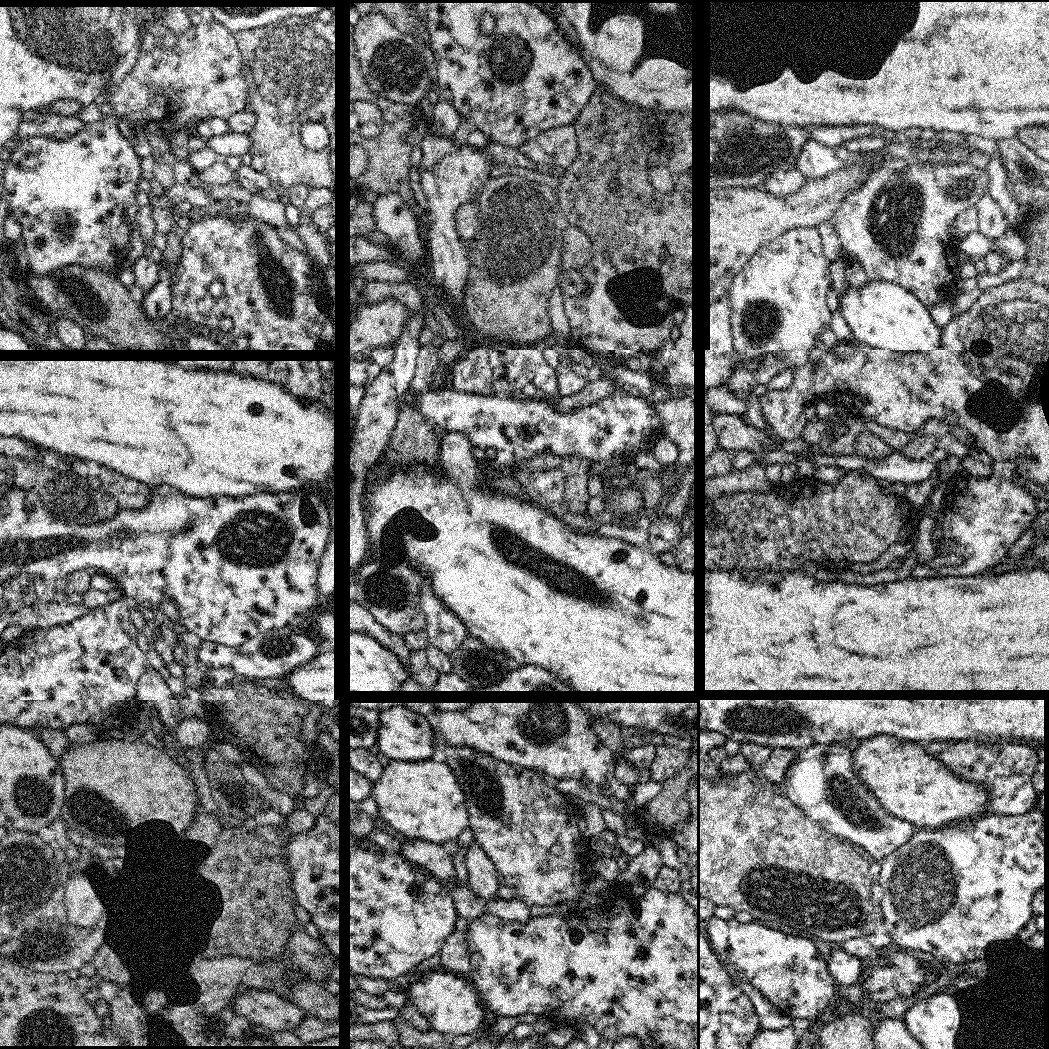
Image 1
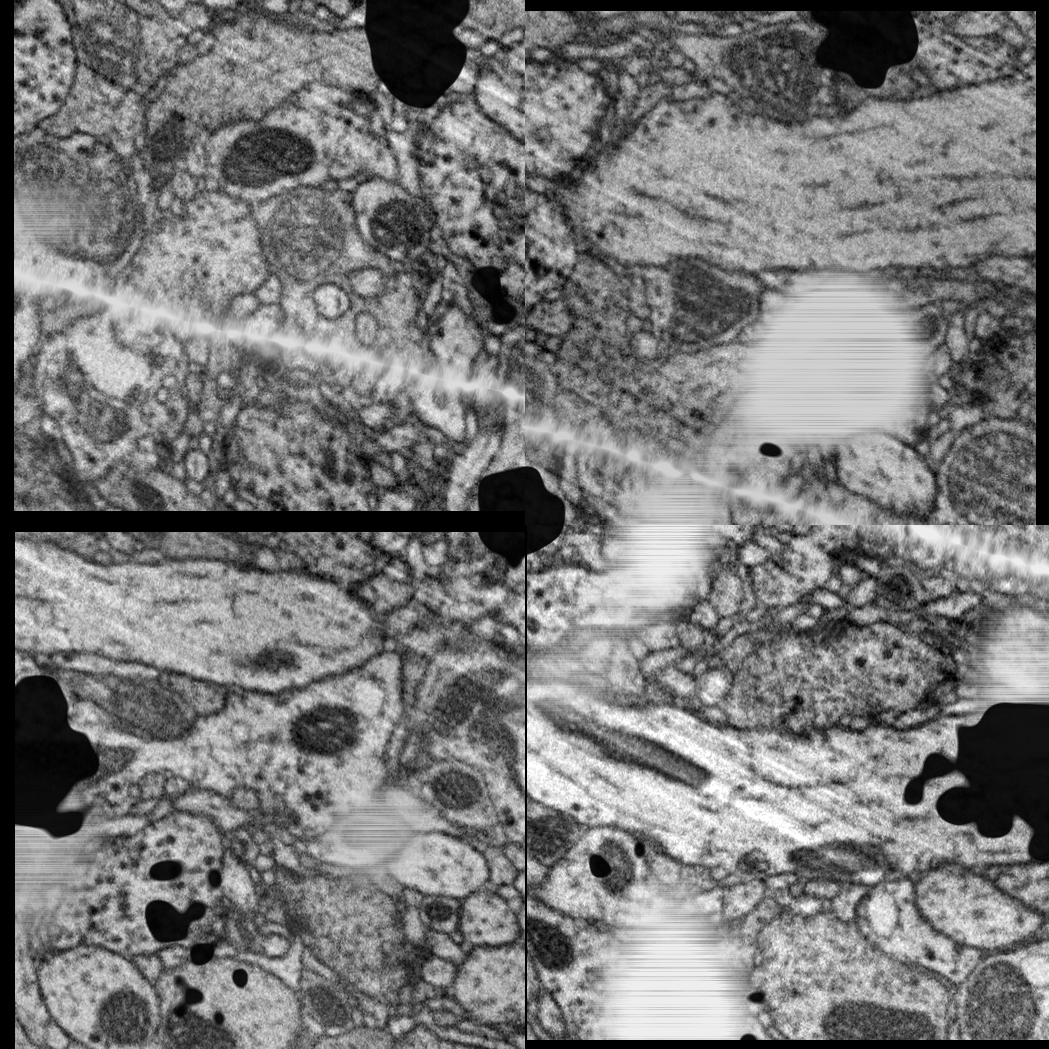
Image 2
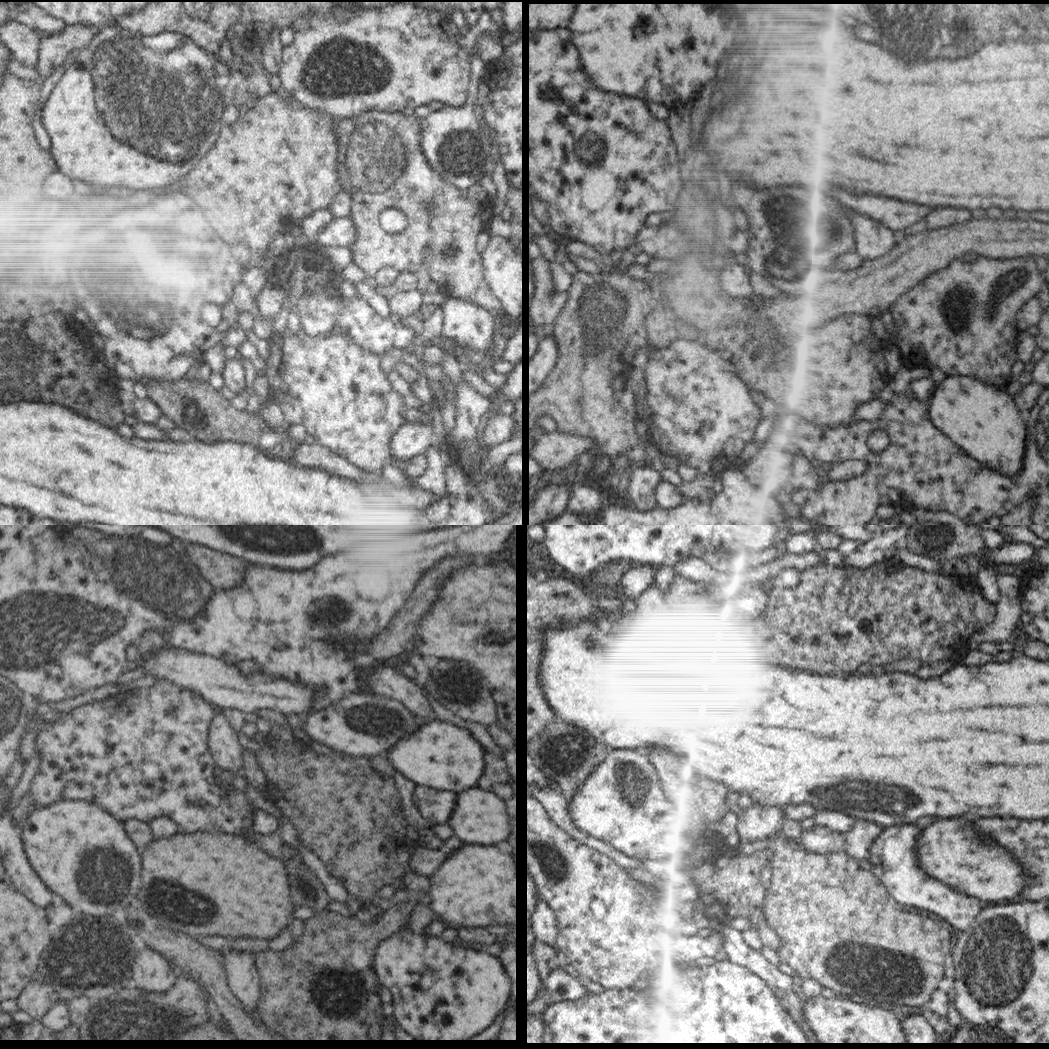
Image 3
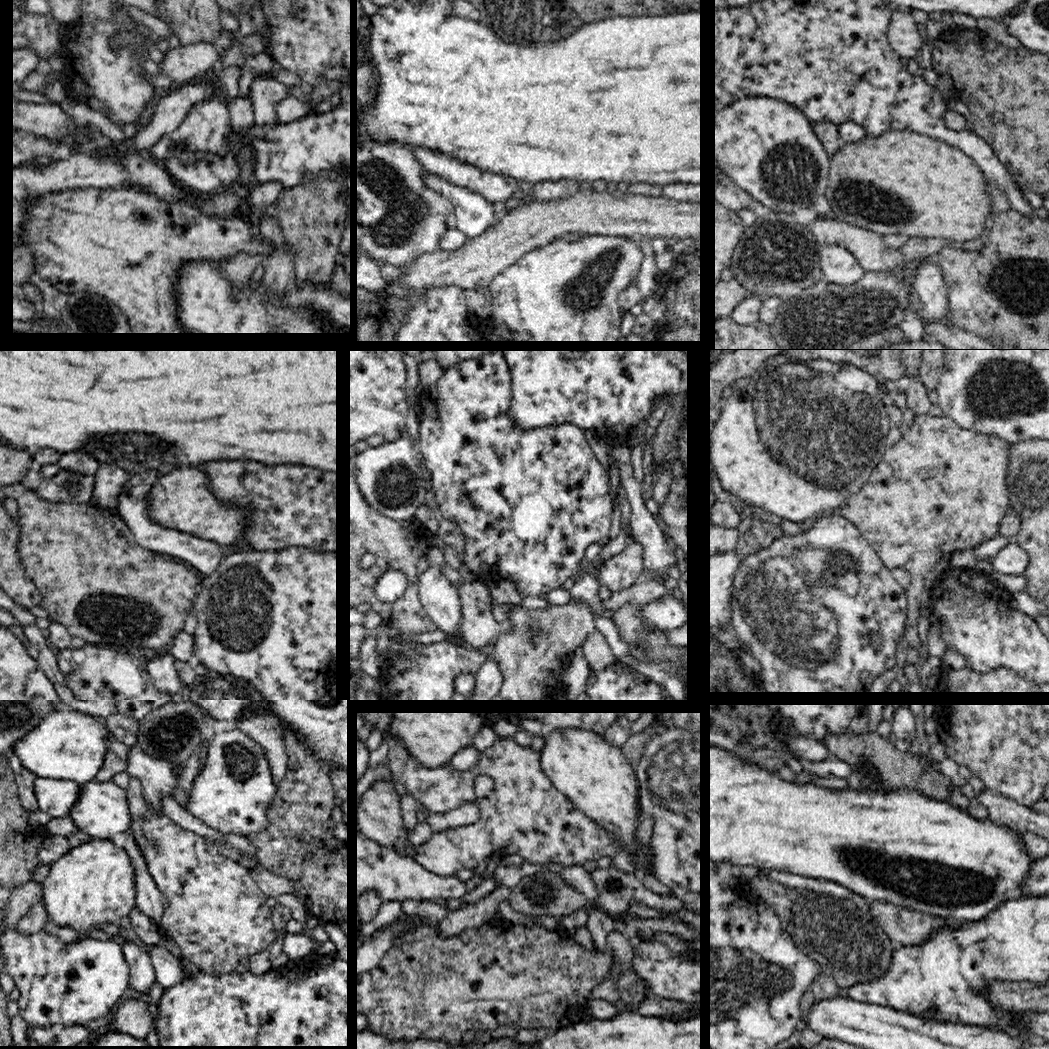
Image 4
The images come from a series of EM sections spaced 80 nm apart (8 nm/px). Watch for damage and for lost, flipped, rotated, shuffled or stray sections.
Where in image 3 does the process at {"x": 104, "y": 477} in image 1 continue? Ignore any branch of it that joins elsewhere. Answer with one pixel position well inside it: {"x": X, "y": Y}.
{"x": 222, "y": 570}

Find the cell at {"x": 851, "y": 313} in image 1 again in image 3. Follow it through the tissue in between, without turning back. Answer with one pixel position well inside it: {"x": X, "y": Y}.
{"x": 983, "y": 420}

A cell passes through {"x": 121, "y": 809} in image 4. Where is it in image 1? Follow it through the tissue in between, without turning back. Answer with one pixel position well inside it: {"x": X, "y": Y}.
{"x": 404, "y": 735}

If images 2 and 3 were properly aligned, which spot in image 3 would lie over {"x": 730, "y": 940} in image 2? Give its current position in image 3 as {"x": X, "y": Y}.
{"x": 736, "y": 867}

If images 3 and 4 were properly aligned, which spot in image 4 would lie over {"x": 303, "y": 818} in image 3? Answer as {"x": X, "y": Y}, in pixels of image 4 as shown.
{"x": 986, "y": 114}

